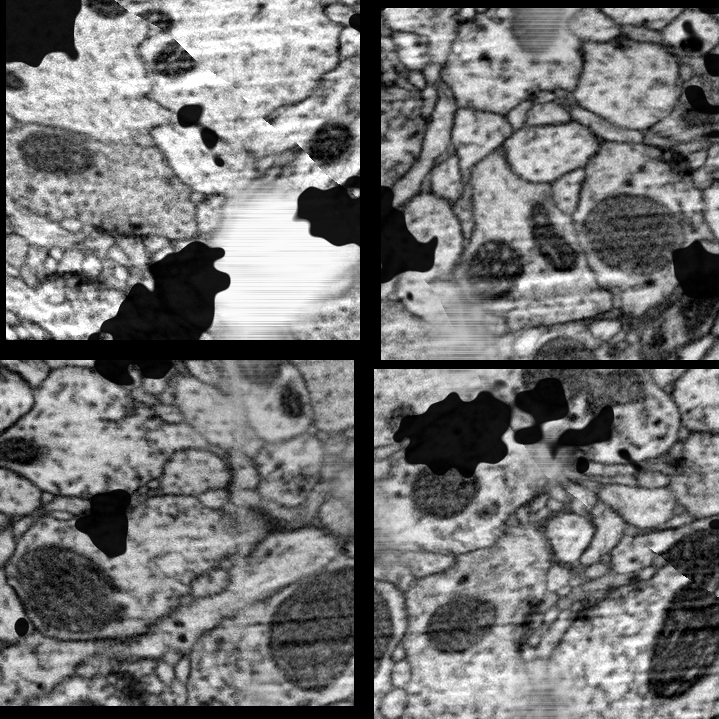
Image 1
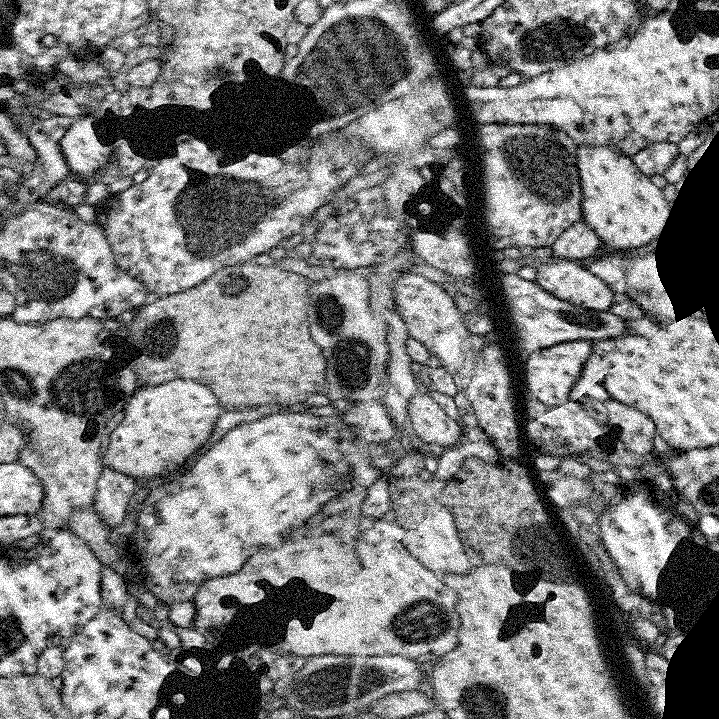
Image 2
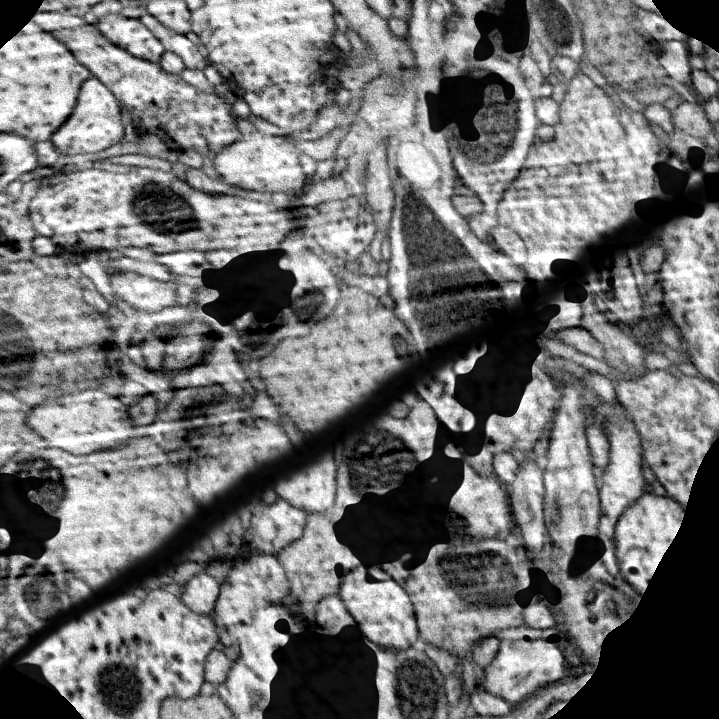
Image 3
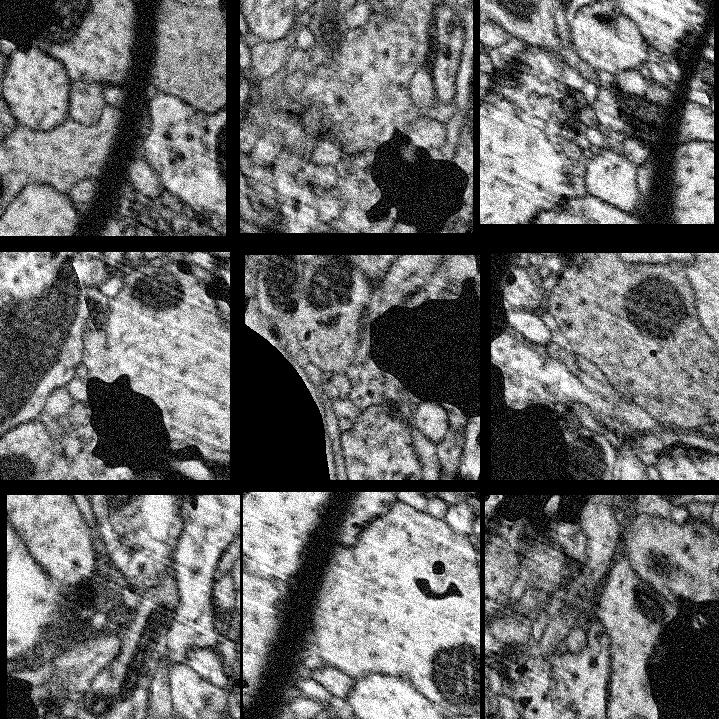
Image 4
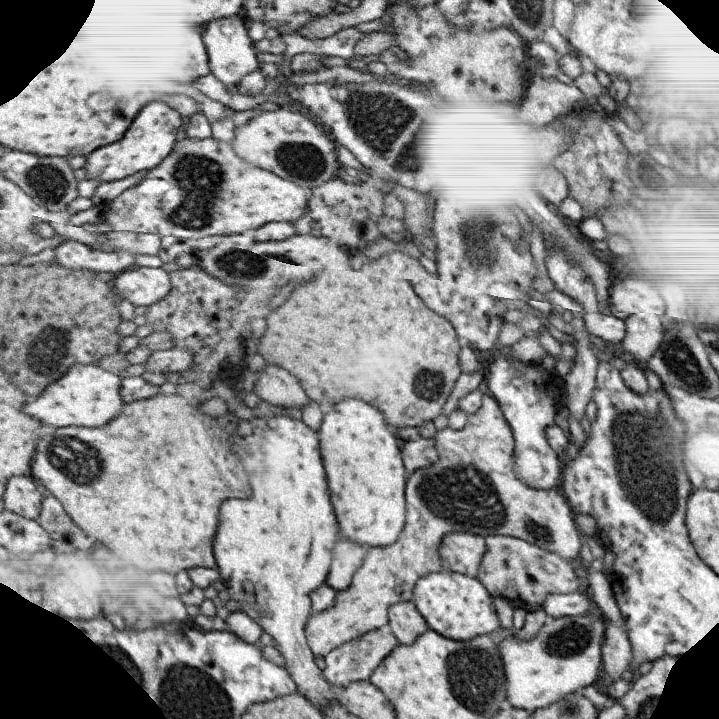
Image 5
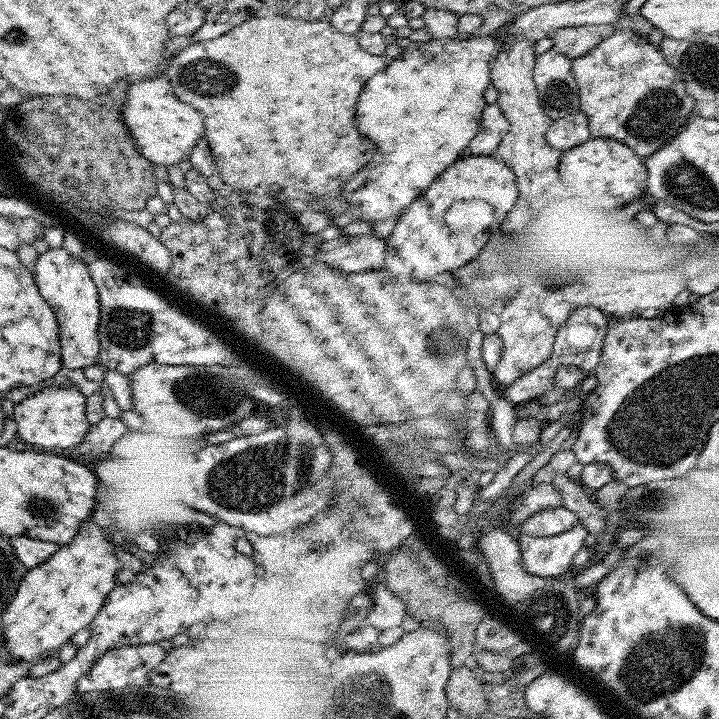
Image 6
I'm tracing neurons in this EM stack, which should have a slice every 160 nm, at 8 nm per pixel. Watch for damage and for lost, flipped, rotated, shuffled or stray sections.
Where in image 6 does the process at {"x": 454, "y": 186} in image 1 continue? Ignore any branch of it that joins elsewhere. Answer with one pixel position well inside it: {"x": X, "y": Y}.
{"x": 495, "y": 126}

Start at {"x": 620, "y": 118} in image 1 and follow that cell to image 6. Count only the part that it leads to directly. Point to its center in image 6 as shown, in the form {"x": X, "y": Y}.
{"x": 629, "y": 90}

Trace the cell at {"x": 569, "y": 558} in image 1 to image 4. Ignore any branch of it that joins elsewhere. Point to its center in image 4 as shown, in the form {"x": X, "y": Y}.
{"x": 200, "y": 701}

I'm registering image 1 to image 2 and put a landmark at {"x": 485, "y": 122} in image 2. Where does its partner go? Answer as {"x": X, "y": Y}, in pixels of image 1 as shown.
{"x": 121, "y": 630}

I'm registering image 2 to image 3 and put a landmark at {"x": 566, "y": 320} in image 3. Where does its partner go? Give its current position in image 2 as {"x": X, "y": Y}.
{"x": 74, "y": 158}

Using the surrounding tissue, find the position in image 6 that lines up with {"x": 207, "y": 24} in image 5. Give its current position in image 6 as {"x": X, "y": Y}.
{"x": 56, "y": 464}

